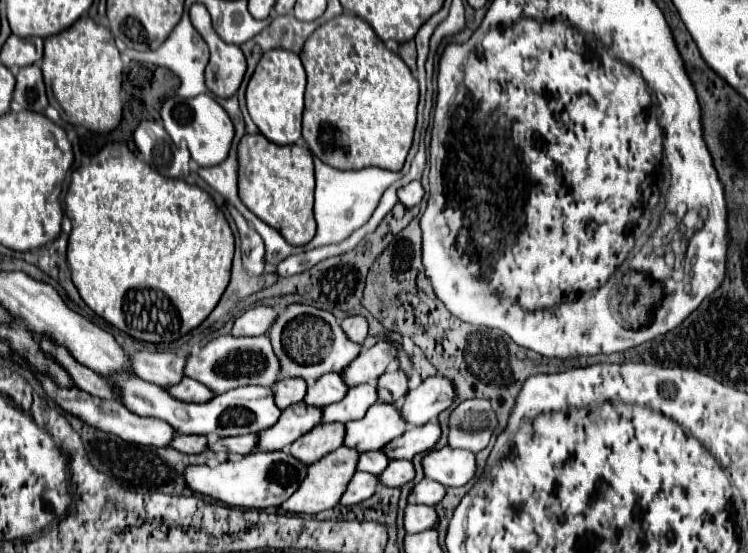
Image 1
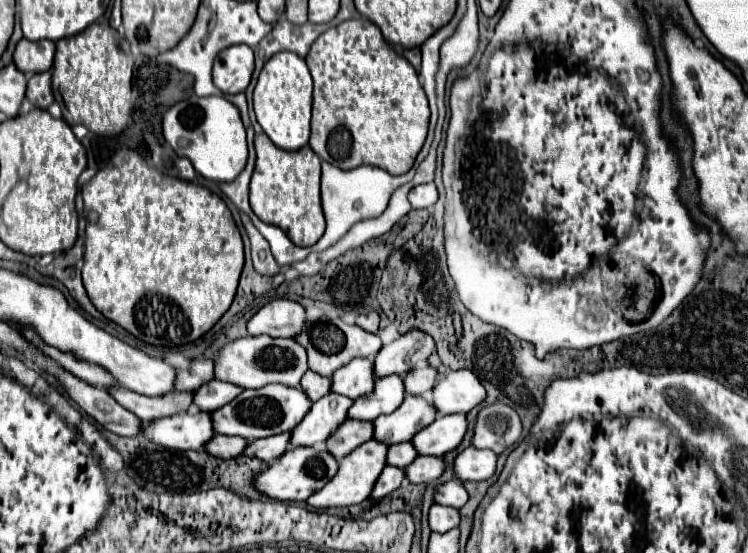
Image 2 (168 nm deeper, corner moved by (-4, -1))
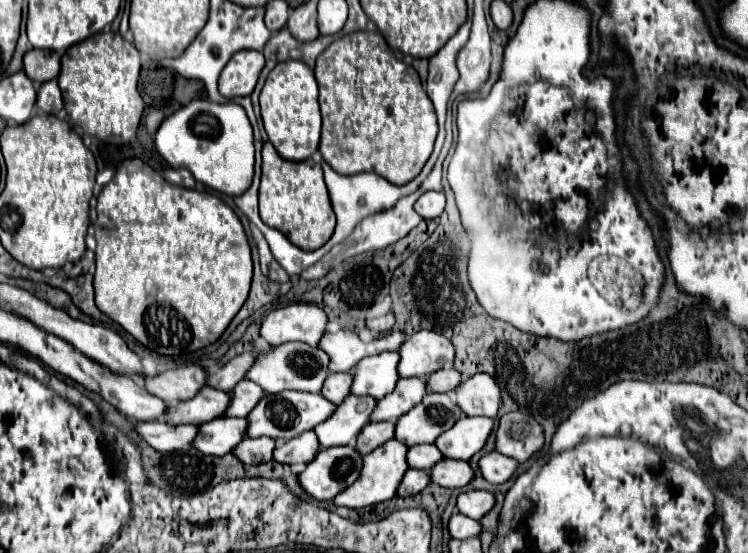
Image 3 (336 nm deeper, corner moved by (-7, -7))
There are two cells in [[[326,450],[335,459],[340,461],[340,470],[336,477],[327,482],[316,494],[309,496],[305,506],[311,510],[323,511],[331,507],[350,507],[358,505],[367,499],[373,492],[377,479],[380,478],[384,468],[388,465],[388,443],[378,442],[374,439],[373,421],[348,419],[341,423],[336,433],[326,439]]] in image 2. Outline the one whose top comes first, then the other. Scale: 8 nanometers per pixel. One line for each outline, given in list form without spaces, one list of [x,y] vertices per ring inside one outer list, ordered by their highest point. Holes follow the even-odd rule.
[[[348,419],[341,423],[332,437],[326,439],[325,447],[335,459],[340,460],[371,439],[374,439],[373,421]]]
[[[371,439],[361,444],[356,450],[353,450],[348,456],[340,459],[340,470],[337,471],[336,477],[327,482],[316,494],[309,496],[305,506],[311,510],[323,511],[331,507],[350,507],[358,505],[367,499],[373,492],[377,479],[380,478],[384,468],[388,465],[388,443],[378,442]]]

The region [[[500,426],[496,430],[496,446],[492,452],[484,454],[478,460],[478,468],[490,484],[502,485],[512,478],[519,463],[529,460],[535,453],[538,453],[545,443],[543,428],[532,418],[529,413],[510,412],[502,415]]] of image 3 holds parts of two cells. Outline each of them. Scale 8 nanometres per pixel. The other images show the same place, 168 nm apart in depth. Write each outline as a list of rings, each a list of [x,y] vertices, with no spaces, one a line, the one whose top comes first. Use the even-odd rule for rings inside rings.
[[[510,412],[502,415],[499,422],[494,449],[503,456],[523,463],[543,448],[543,428],[531,414]]]
[[[494,448],[492,452],[484,454],[478,460],[478,468],[484,480],[487,480],[492,485],[502,485],[507,480],[509,481],[518,466],[519,463],[514,458],[503,456]]]

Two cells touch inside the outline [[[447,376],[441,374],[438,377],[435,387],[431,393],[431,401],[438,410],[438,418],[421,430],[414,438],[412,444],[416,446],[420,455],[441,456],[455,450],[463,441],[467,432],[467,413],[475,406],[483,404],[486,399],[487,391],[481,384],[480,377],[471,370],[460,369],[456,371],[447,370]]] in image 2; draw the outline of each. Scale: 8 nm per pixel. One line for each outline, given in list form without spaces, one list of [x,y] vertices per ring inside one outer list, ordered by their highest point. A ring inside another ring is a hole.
[[[447,370],[447,376],[441,374],[431,393],[431,401],[438,415],[467,414],[475,406],[483,404],[487,391],[480,377],[471,370]]]
[[[463,413],[440,415],[429,427],[412,438],[412,444],[420,455],[443,457],[459,447],[464,440],[469,426],[467,421],[467,414]]]

